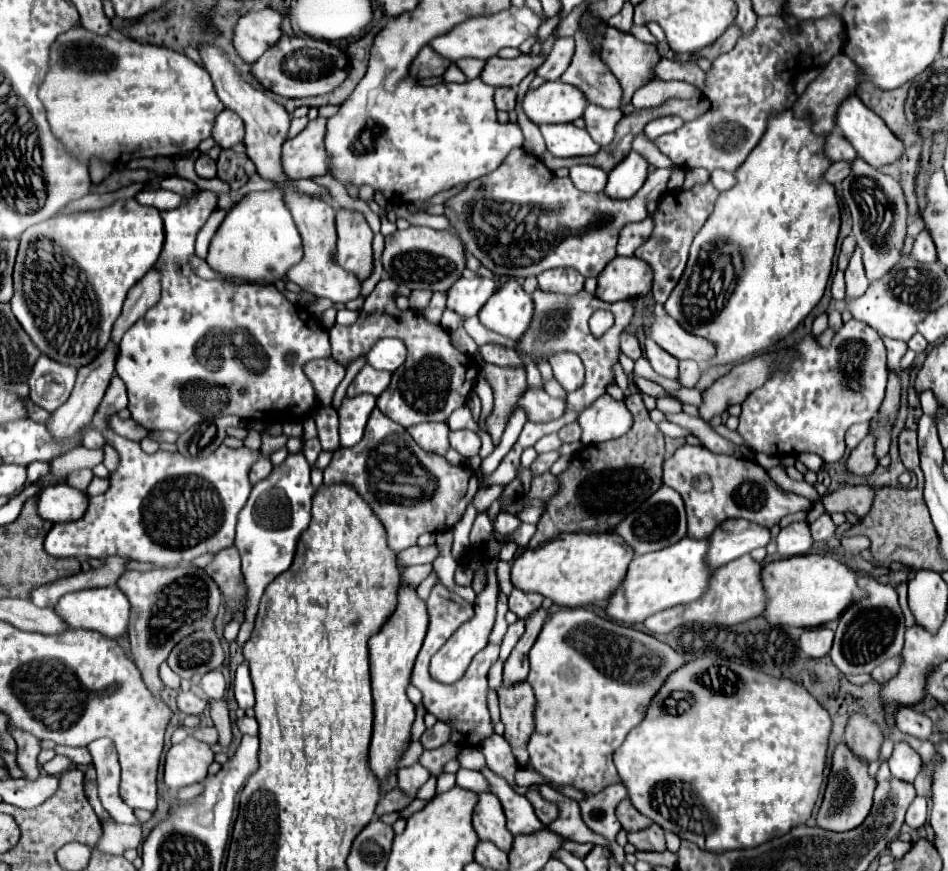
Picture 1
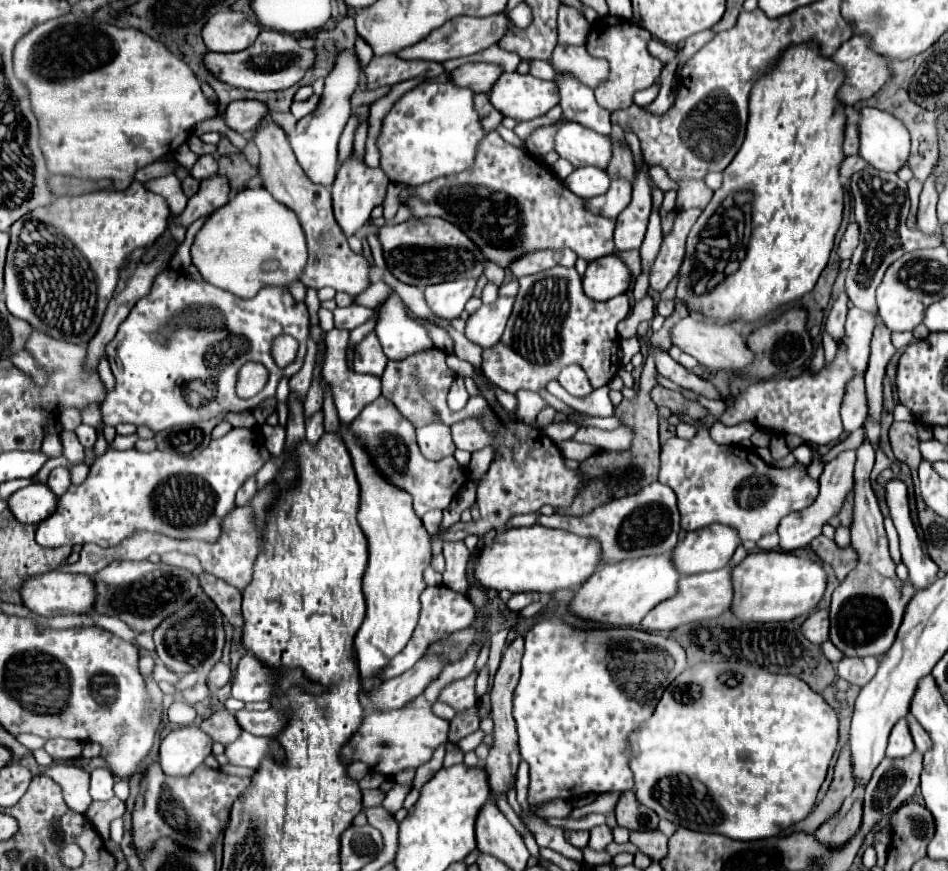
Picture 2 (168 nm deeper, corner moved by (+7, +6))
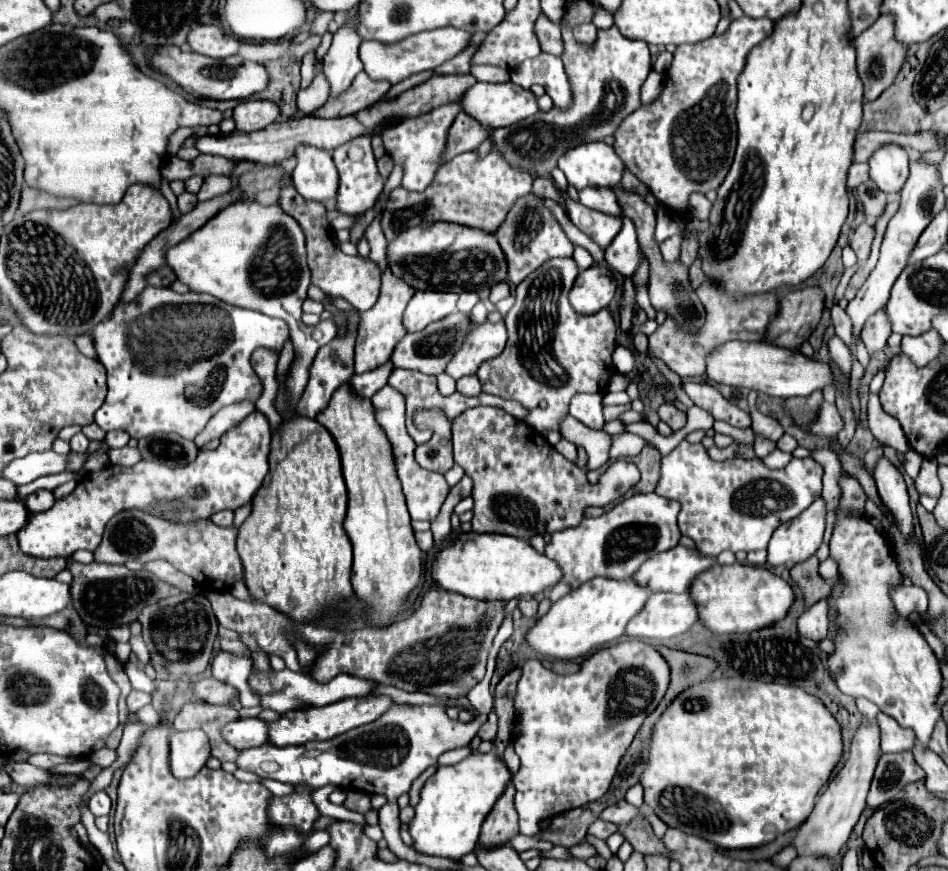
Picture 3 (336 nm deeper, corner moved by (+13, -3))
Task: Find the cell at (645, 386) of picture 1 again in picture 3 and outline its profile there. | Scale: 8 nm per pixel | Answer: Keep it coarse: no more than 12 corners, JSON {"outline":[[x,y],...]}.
{"outline":[[661,404],[657,414],[673,430],[687,422],[685,412],[671,404]]}

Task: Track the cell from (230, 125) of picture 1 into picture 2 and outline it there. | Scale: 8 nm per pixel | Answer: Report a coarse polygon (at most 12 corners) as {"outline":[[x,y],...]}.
{"outline":[[257,99],[233,101],[225,121],[237,133],[251,133],[269,113]]}

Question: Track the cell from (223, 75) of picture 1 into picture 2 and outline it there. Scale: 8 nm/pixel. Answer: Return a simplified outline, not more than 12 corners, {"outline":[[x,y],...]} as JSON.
{"outline":[[285,131],[253,135],[265,189],[293,209],[307,237],[305,287],[349,295],[369,285],[331,191],[311,183]]}

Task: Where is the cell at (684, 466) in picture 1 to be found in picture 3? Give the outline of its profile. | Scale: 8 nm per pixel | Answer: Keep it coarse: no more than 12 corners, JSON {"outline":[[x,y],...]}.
{"outline":[[683,440],[655,494],[681,534],[717,556],[765,550],[821,496],[793,458],[715,462]]}

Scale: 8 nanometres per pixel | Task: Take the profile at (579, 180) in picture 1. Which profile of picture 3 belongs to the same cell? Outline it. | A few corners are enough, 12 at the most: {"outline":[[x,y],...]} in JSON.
{"outline":[[583,188],[579,202],[605,214],[621,214],[611,188]]}

